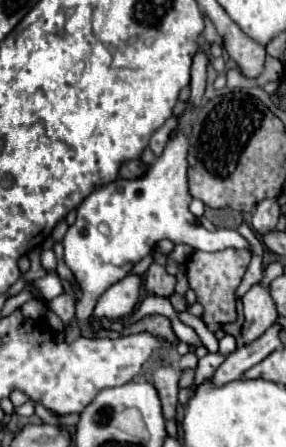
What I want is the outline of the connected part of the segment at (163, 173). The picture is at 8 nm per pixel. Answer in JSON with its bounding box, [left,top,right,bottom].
[62,105,250,341]

